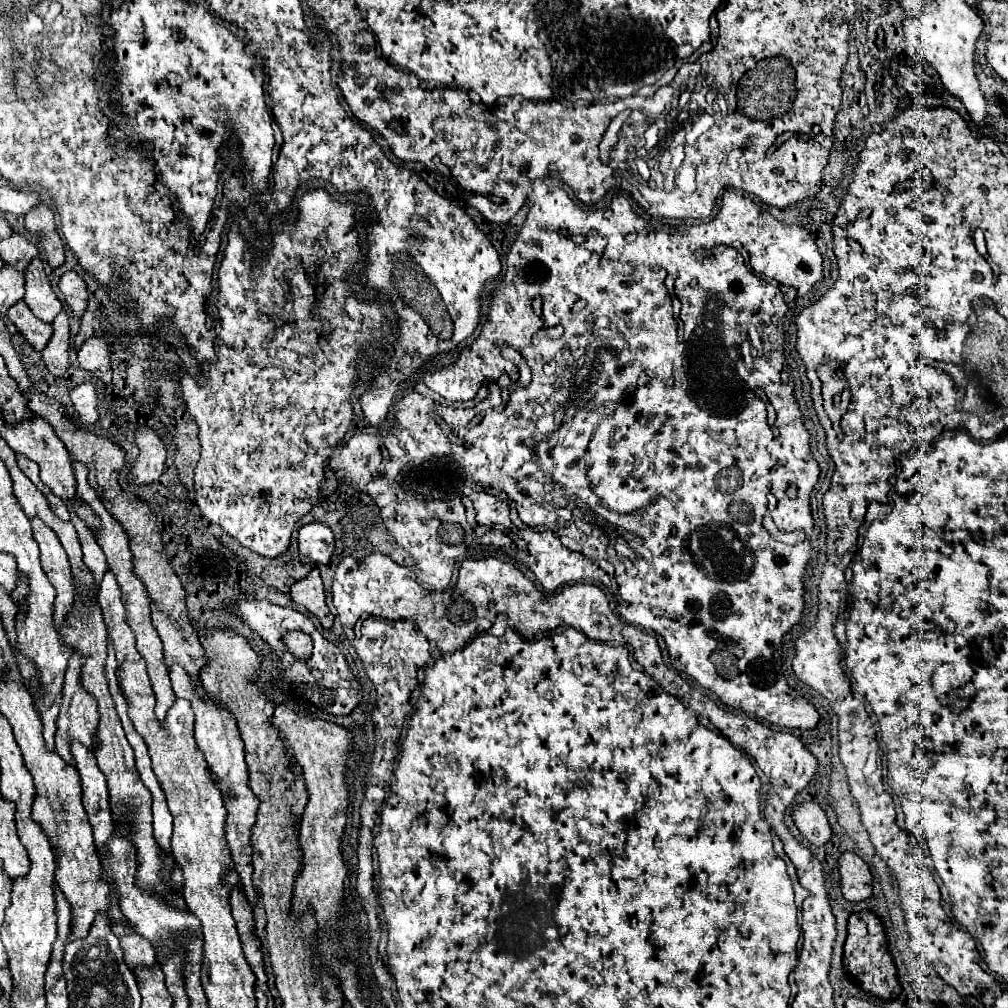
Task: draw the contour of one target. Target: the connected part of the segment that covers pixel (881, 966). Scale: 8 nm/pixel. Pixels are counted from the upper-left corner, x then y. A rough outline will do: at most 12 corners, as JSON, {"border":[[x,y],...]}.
{"border":[[880,917],[848,919],[844,969],[880,999],[900,983]]}

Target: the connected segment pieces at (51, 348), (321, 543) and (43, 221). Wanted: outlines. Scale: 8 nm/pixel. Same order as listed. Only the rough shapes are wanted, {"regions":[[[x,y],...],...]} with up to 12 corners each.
{"regions":[[[62,311],[52,321],[54,335],[42,361],[54,375],[68,367],[70,321]],[[324,523],[298,531],[302,563],[330,563],[334,533]],[[44,203],[26,213],[26,229],[38,237],[52,267],[64,263],[64,243],[52,209]]]}

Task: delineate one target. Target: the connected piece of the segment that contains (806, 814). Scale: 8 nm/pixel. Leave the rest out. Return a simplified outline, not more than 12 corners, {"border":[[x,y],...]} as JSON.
{"border":[[818,803],[798,805],[794,823],[816,847],[832,835]]}

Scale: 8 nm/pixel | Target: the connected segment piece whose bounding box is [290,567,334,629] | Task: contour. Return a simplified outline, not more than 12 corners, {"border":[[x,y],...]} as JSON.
{"border":[[316,567],[292,585],[296,605],[332,629],[334,615],[326,607],[324,585]]}

